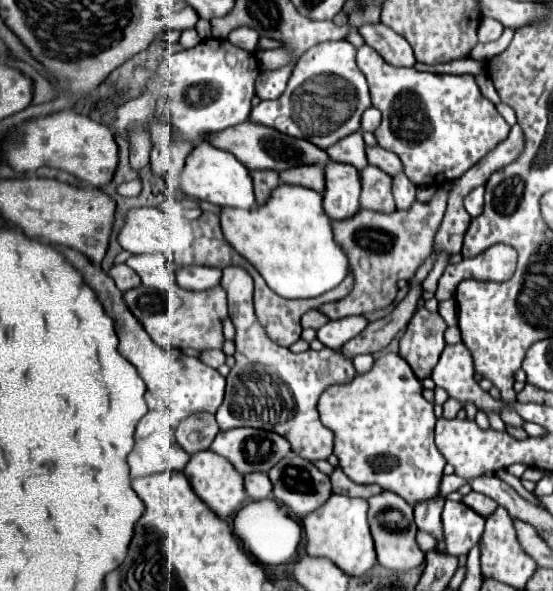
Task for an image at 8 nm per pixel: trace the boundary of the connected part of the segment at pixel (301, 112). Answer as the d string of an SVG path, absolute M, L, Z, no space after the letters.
M346 40L322 42L302 54L292 70L286 92L278 100L260 102L250 112L250 120L276 128L294 138L312 142L326 150L340 138L360 130L360 118L370 108L370 92L364 74L354 62L354 52L348 50Z

